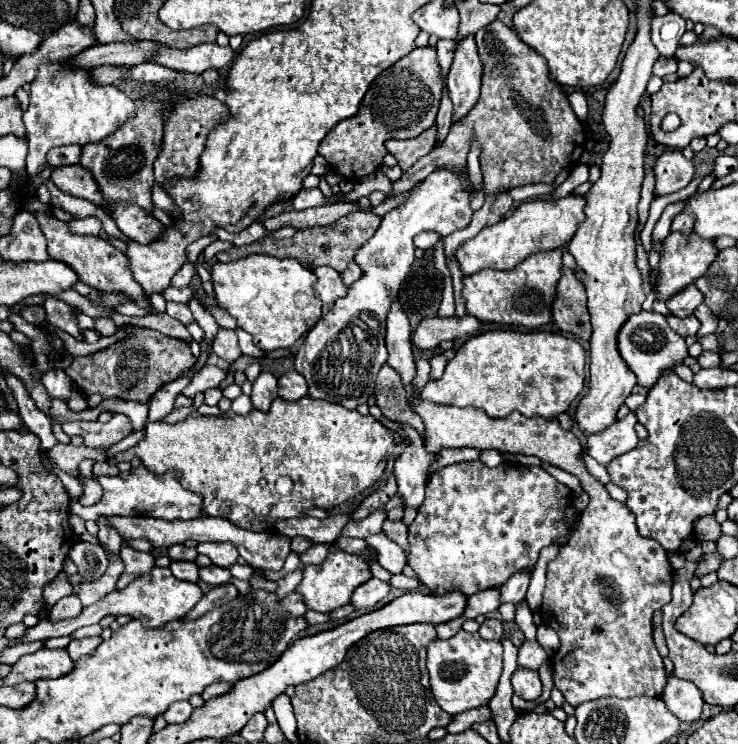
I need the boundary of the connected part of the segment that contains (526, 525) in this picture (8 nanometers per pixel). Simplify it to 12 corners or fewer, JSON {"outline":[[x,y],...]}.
{"outline":[[541,466],[431,472],[409,566],[471,596],[533,568],[573,492]]}

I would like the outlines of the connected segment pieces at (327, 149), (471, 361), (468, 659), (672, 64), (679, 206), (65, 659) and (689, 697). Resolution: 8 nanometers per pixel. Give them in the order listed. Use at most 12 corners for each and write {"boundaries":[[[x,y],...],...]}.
{"boundaries":[[[415,48],[373,80],[359,112],[319,154],[359,182],[385,140],[435,124],[435,48]],[[553,332],[469,338],[421,398],[551,420],[585,382]],[[461,630],[427,646],[431,692],[447,714],[487,706],[503,648]],[[665,56],[655,62],[653,72],[659,78],[677,72],[675,58]],[[684,202],[669,204],[653,233],[653,241],[664,240],[671,232],[671,222],[683,211]],[[41,648],[21,656],[5,684],[61,678],[75,668],[69,652]],[[667,678],[663,702],[679,720],[695,722],[703,694],[691,680]]]}

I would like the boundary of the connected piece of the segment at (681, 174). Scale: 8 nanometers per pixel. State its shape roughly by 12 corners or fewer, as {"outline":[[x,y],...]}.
{"outline":[[679,150],[655,162],[655,196],[685,188],[695,172]]}

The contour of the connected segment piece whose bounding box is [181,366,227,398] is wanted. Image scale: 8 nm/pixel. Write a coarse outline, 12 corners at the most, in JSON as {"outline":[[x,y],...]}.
{"outline":[[205,366],[181,394],[193,398],[207,388],[217,388],[227,370]]}

